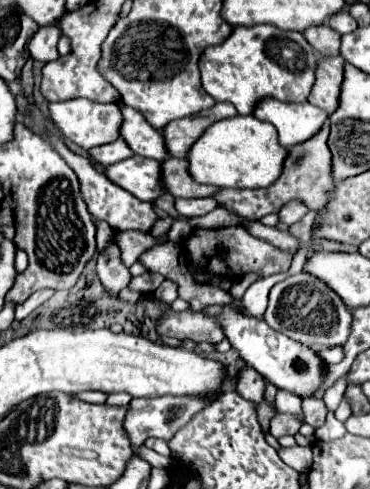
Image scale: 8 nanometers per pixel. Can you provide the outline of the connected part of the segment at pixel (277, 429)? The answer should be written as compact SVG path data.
M279 414L279 418L271 420L271 434L275 438L281 438L285 434L297 434L299 428L301 428L299 420L291 414Z

